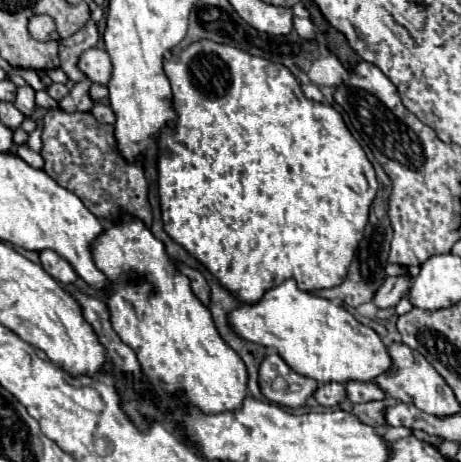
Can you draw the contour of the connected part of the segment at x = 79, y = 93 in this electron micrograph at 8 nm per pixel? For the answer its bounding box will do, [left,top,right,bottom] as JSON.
[59,77,93,113]

